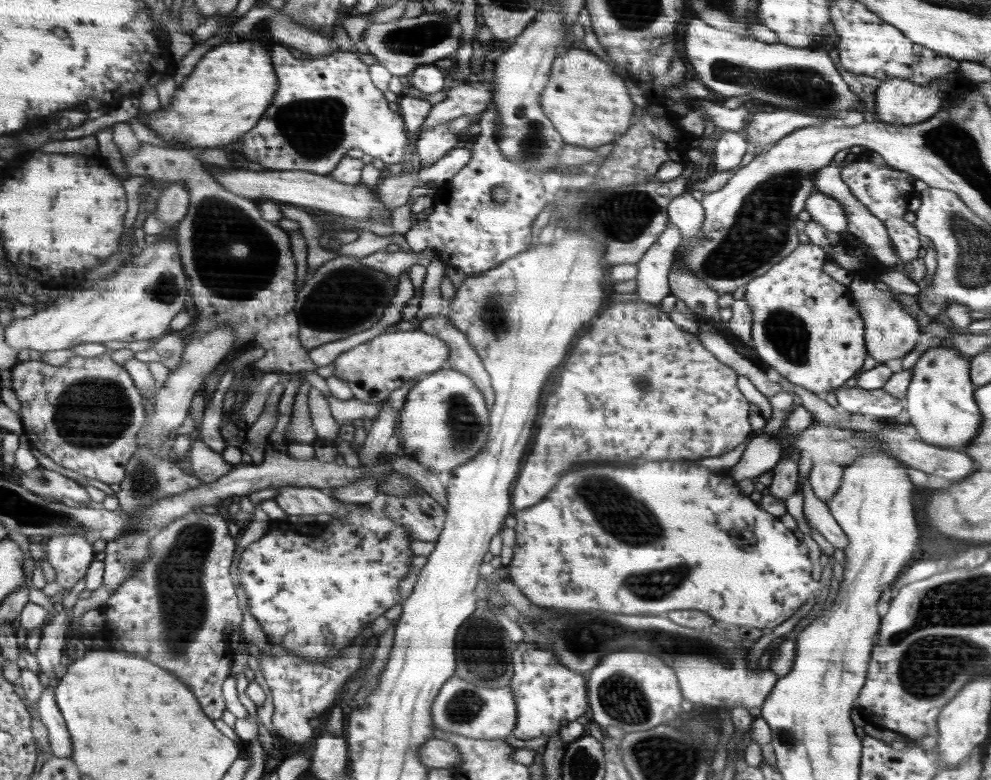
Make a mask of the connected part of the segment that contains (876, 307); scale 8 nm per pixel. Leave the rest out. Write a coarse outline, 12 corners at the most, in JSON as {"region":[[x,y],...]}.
{"region":[[854,276],[872,363],[916,348],[920,326],[888,290]]}

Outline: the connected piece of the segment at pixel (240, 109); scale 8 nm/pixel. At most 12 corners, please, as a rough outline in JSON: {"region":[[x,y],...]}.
{"region":[[262,42],[204,56],[163,140],[216,148],[252,130],[278,86]]}

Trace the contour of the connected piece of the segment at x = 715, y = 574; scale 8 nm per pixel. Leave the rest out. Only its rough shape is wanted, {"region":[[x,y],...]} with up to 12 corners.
{"region":[[564,474],[510,581],[558,610],[776,629],[822,590],[730,476]]}

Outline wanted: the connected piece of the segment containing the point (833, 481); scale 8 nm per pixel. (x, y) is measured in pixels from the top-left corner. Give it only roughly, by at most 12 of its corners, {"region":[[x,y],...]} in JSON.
{"region":[[813,463],[808,477],[816,497],[828,504],[838,493],[842,466]]}

